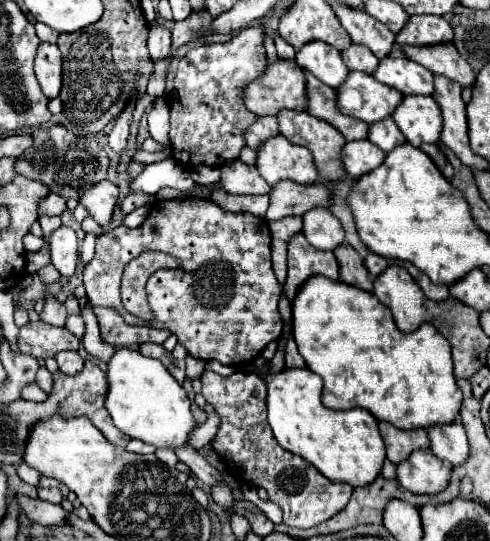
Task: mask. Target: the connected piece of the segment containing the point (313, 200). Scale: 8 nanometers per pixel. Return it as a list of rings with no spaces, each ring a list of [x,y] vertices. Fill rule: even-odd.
[[[279,181],[269,191],[271,197],[271,213],[267,213],[267,221],[275,221],[287,215],[303,215],[307,209],[317,205],[329,207],[329,193],[323,185],[297,185],[295,181]]]

